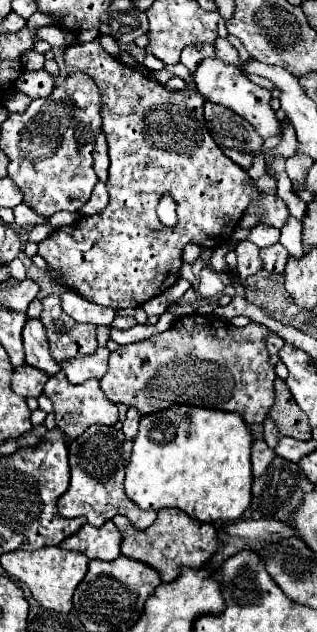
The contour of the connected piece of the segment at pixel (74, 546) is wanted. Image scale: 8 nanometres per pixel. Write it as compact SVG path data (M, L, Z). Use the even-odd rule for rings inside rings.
M107 521L103 527L83 525L75 535L67 537L59 547L67 551L79 551L87 559L113 561L119 557L119 531L113 521Z

